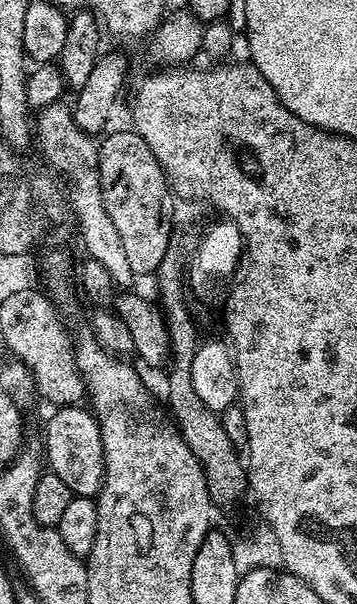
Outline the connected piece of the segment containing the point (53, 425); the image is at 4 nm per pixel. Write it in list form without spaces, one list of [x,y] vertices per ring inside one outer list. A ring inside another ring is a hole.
[[[82,405],[59,407],[53,413],[55,415],[46,423],[44,459],[49,470],[75,495],[97,496],[104,477],[104,445],[97,419]]]

